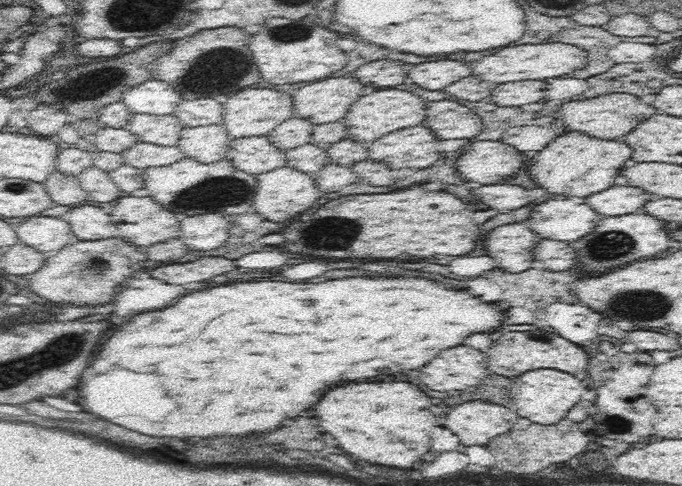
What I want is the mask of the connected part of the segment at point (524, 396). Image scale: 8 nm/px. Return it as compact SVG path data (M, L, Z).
M534 369L512 378L509 402L520 417L528 418L533 423L553 425L566 418L568 411L580 400L581 380L573 374L556 369Z

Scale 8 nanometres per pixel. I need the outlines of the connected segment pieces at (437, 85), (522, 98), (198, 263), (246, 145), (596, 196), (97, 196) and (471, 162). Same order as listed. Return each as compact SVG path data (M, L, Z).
M436 60L408 68L407 76L426 90L444 90L453 82L471 74L471 60Z
M519 80L495 86L490 99L500 107L521 107L544 101L545 80Z
M215 256L202 257L194 262L169 264L170 266L160 266L160 268L152 266L156 270L151 270L148 274L168 284L190 284L190 282L208 280L216 274L224 274L236 268L234 260Z
M267 136L230 139L226 154L235 168L254 175L286 164L285 151L270 144Z
M612 185L586 197L585 203L594 207L601 216L622 216L640 212L646 202L656 198L655 194L634 186Z
M90 166L78 176L82 190L88 193L88 198L96 202L112 202L120 198L121 190L105 170Z
M500 139L480 140L464 148L453 165L468 182L504 183L522 168L522 153Z

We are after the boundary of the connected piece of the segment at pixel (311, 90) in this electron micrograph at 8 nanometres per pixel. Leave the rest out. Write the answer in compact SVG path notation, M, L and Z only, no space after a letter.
M326 78L299 86L292 92L294 114L310 118L314 125L344 119L364 87L356 78Z

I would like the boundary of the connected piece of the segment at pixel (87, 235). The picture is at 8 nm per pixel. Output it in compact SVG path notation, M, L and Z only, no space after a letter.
M76 205L65 217L78 240L102 240L117 236L117 226L111 214L104 213L98 206Z

